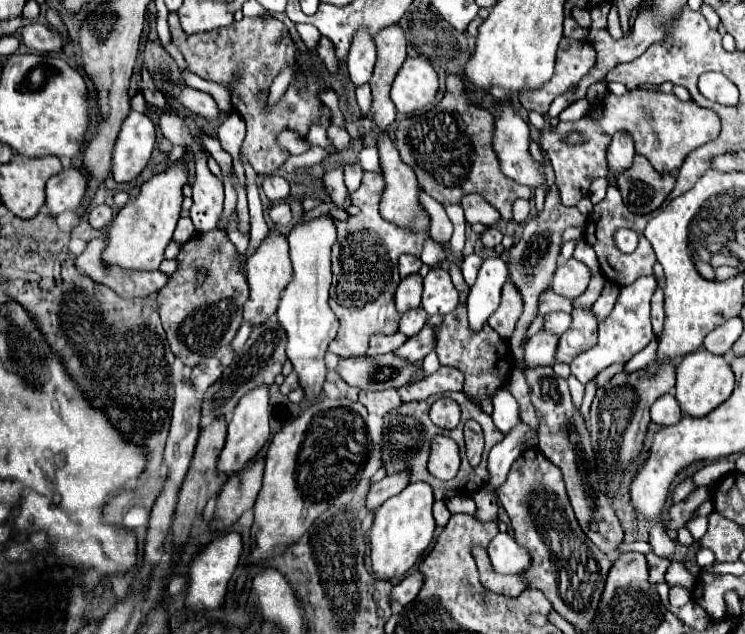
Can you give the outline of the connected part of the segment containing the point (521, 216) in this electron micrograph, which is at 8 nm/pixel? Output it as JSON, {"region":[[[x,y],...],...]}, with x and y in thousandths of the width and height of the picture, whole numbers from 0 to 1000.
{"region":[[[697,312],[697,315],[689,322],[689,347],[702,350],[705,344],[710,344],[710,315]]]}

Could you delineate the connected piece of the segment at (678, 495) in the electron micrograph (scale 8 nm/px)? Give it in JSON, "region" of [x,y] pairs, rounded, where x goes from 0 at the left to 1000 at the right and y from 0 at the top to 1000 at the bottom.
{"region":[[[917,757],[906,773],[903,773],[903,792],[911,792],[911,789],[919,789],[928,776],[933,773],[930,760],[928,757]]]}

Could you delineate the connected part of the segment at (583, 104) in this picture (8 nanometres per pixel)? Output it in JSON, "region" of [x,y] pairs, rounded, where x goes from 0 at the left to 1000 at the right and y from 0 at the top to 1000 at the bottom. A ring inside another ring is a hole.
{"region":[[[783,155],[783,158],[774,158],[774,161],[769,161],[766,167],[761,167],[753,180],[750,180],[750,189],[753,192],[769,192],[769,189],[777,189],[777,186],[783,186],[785,180],[788,180],[788,174],[791,174],[791,161]]]}

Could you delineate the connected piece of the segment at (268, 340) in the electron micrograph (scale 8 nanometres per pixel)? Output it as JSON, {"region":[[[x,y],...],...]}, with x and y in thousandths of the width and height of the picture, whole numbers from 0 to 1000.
{"region":[[[364,502],[353,514],[340,517],[329,546],[318,555],[313,571],[299,584],[297,596],[275,618],[272,644],[270,644],[270,672],[278,672],[291,656],[310,659],[310,653],[313,653],[323,625],[329,625],[334,615],[340,615],[350,606],[366,606],[369,593],[377,590],[380,574],[385,571],[383,546],[385,546],[385,530],[380,527],[380,517],[374,514],[372,502]]]}

